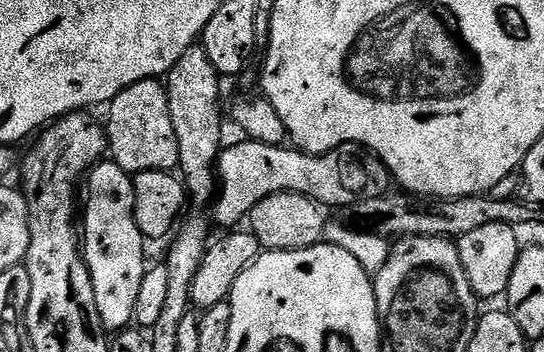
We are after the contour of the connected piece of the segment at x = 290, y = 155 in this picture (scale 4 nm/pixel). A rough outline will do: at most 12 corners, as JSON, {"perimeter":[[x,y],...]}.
{"perimeter":[[242,139],[216,162],[214,221],[238,227],[268,195],[323,207],[387,196],[363,145],[327,153]]}

